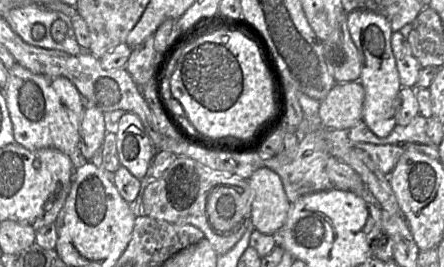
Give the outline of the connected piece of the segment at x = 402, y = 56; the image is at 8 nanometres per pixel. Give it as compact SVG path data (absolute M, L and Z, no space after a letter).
M393 31L391 47L396 60L401 86L415 88L422 67L414 56L407 38L399 31Z

